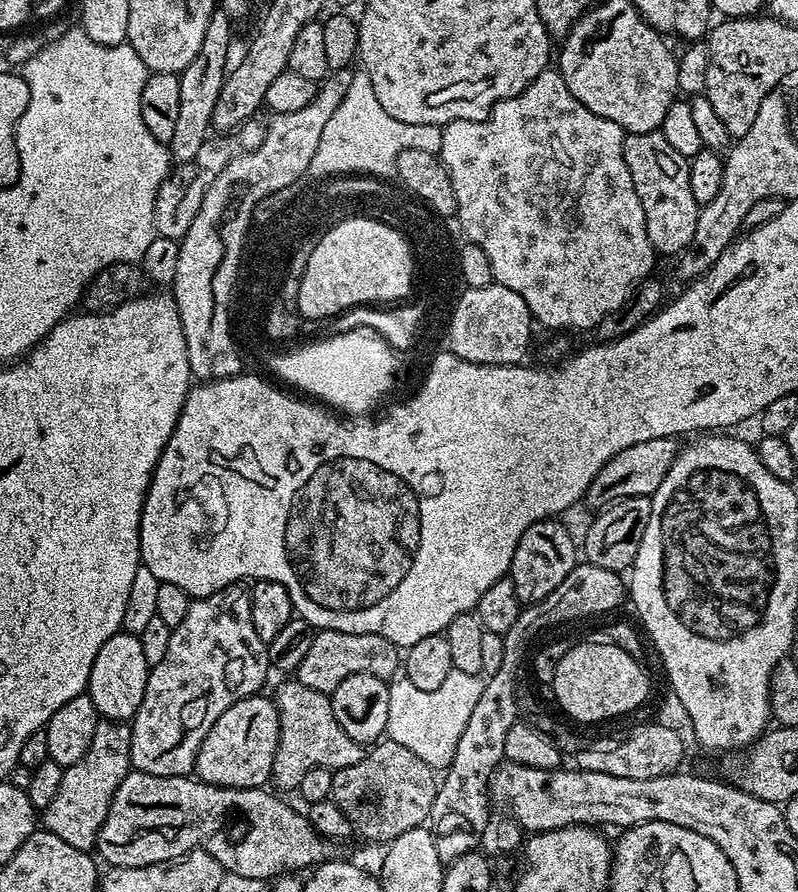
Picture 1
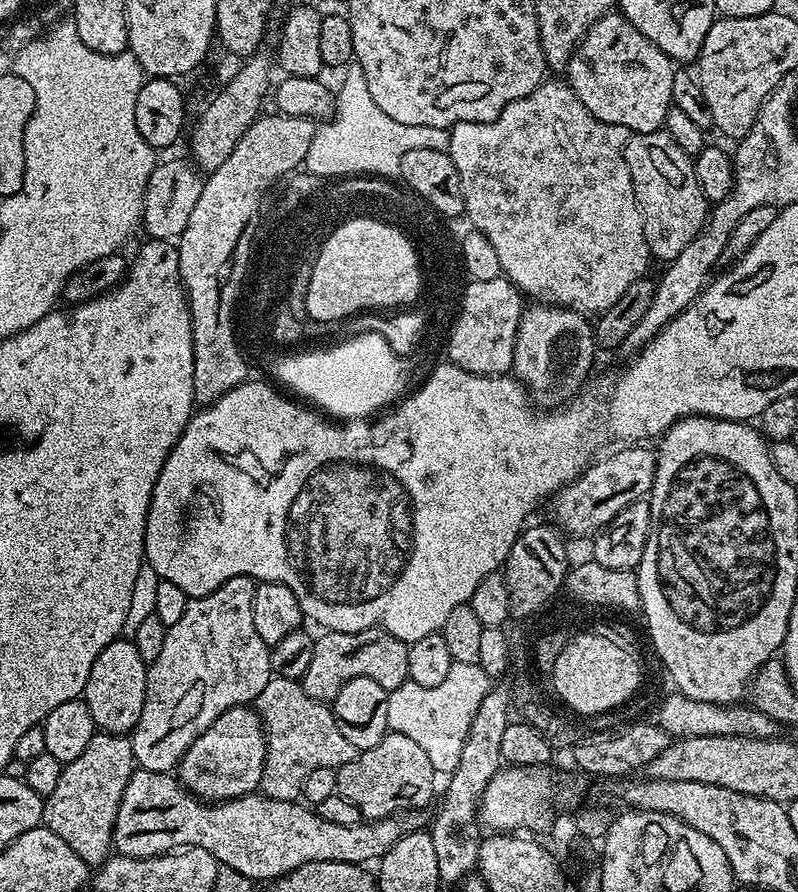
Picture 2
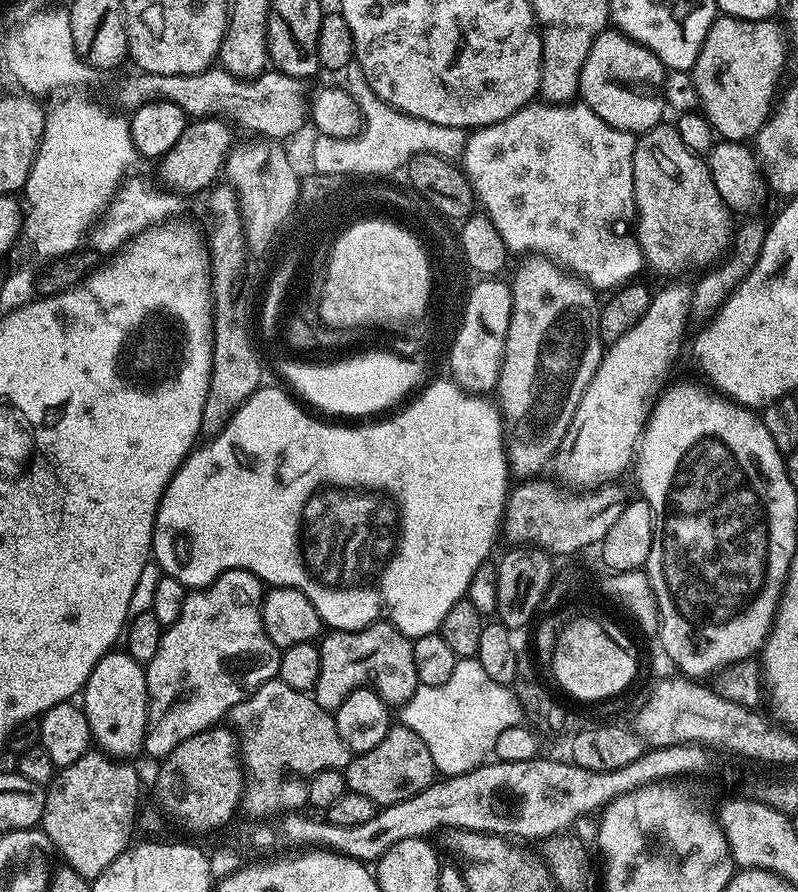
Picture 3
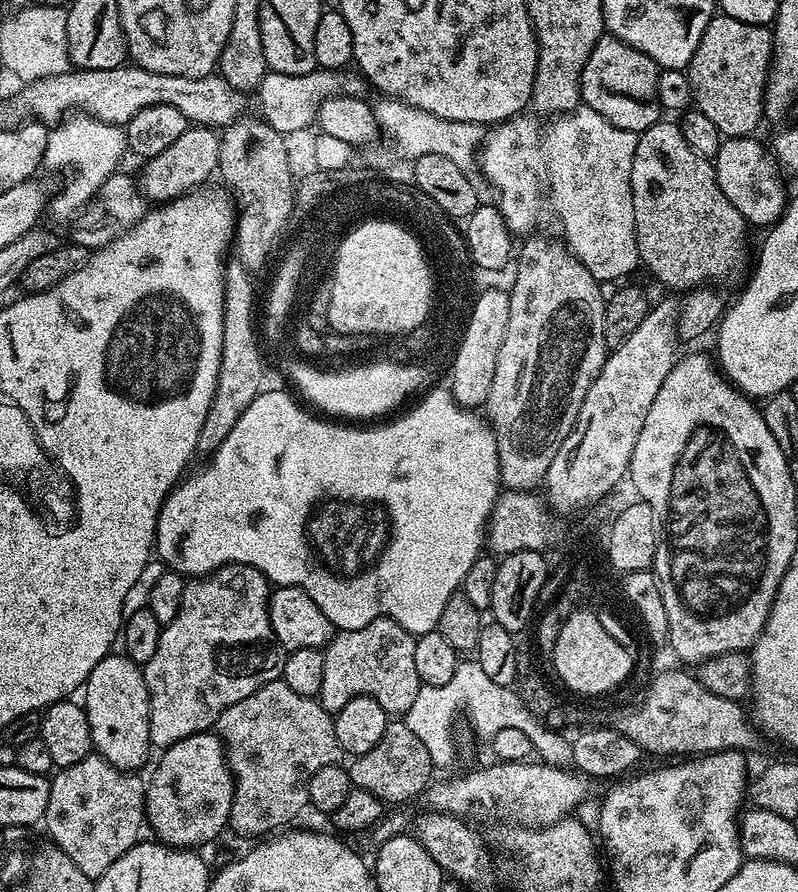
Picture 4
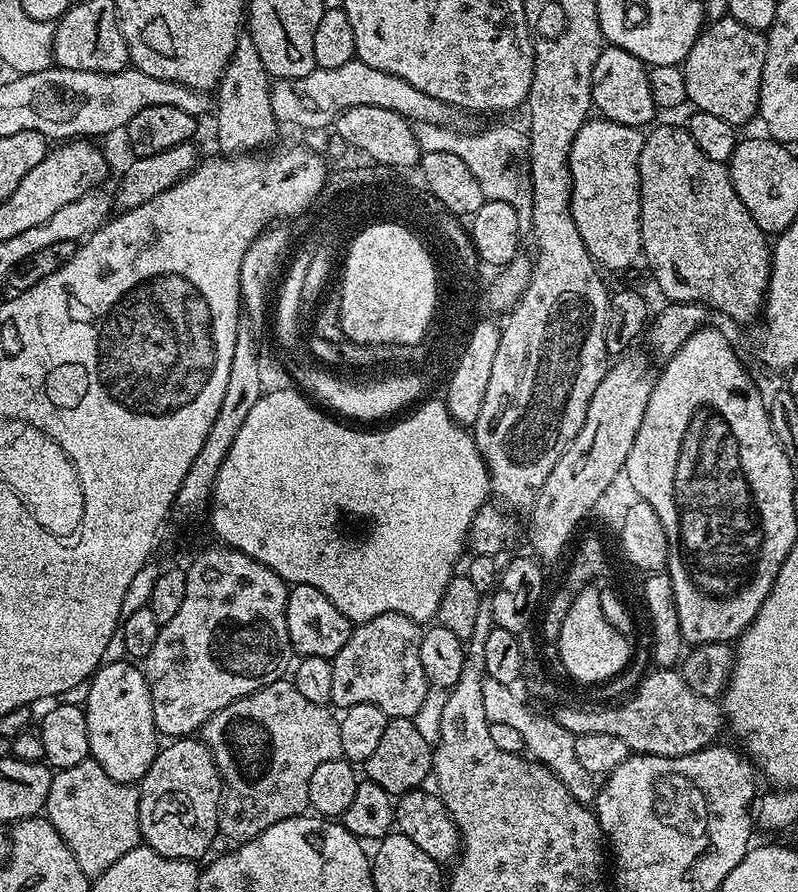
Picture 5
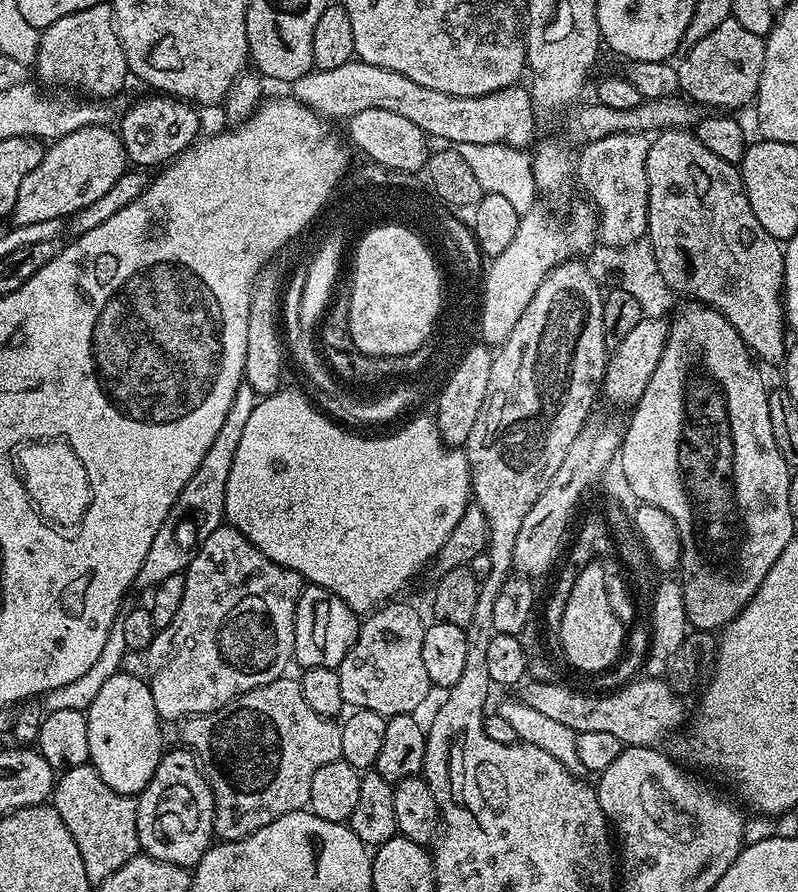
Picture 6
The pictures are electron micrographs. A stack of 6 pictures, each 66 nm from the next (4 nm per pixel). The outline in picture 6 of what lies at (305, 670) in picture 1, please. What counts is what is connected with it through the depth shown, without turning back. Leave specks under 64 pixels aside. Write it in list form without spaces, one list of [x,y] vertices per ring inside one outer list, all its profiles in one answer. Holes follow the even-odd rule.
[[[388,602],[377,607],[361,623],[360,633],[354,646],[350,646],[346,658],[342,658],[338,669],[340,673],[338,686],[342,688],[342,698],[349,709],[365,708],[371,712],[382,714],[386,718],[407,716],[415,713],[417,711],[415,708],[428,696],[430,685],[426,666],[422,663],[422,638],[426,620],[423,620],[410,605],[396,603],[400,602]]]

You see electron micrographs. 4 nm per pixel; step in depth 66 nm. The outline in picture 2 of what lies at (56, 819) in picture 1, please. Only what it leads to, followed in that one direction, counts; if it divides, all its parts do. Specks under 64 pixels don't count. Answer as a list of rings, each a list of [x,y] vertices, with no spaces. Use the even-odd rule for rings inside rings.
[[[97,730],[90,742],[86,742],[86,750],[65,763],[57,788],[44,797],[43,827],[54,830],[82,862],[89,866],[103,864],[113,851],[114,818],[118,818],[118,806],[133,771],[131,739],[127,735]]]

